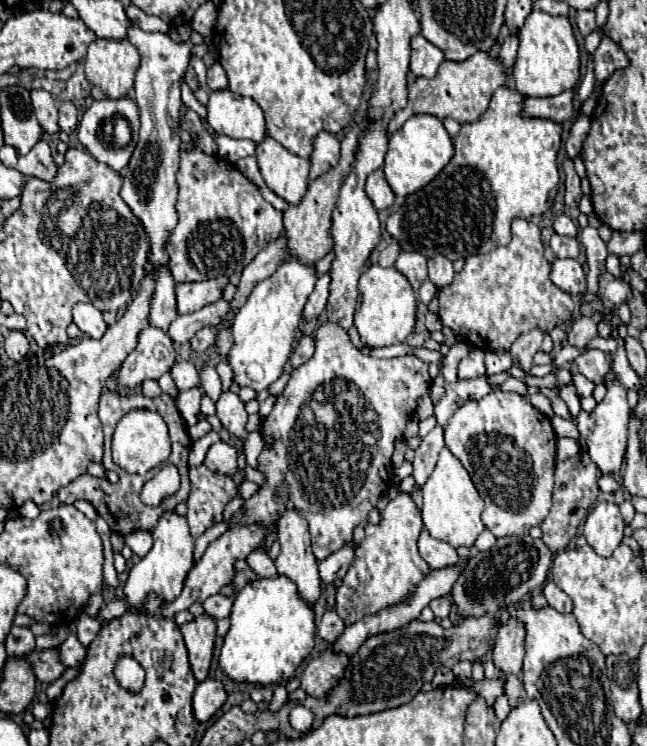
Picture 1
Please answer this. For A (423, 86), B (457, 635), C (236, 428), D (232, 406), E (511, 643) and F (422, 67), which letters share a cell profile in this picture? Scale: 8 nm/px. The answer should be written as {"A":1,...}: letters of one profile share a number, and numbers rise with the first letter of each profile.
{"A":1,"B":2,"C":3,"D":3,"E":4,"F":5}

